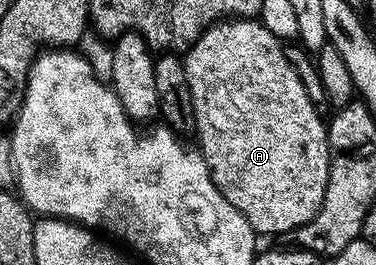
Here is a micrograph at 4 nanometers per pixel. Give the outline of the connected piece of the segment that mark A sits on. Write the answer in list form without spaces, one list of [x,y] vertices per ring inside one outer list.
[[[227,18],[221,22],[215,22],[206,29],[206,32],[201,36],[195,44],[188,49],[184,56],[184,63],[186,65],[186,73],[188,74],[188,86],[192,90],[192,102],[194,103],[194,123],[196,125],[196,137],[202,145],[200,145],[200,151],[203,158],[206,160],[206,165],[210,171],[210,176],[214,180],[214,185],[220,190],[220,194],[224,194],[224,198],[228,198],[228,202],[232,202],[232,206],[236,206],[236,210],[240,210],[240,214],[244,214],[244,218],[248,218],[248,222],[254,227],[255,233],[262,234],[267,232],[268,235],[274,236],[277,232],[286,232],[286,234],[292,234],[300,226],[304,226],[310,221],[312,217],[320,210],[320,206],[324,202],[324,194],[326,193],[326,187],[328,186],[328,170],[330,169],[330,143],[326,137],[327,125],[324,123],[324,116],[318,113],[318,108],[314,105],[314,100],[310,97],[310,92],[306,89],[304,81],[298,77],[296,69],[290,65],[290,60],[286,57],[283,41],[277,40],[270,31],[263,26],[261,19],[258,18]]]

